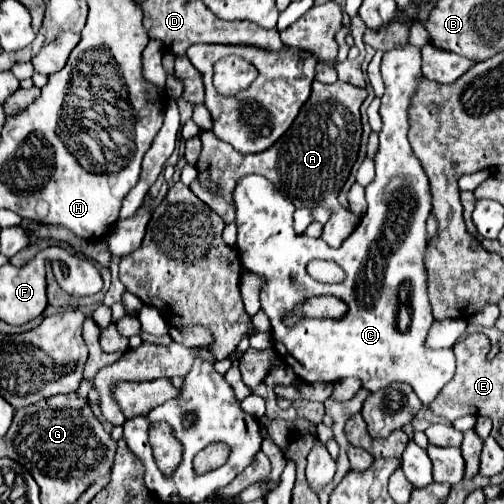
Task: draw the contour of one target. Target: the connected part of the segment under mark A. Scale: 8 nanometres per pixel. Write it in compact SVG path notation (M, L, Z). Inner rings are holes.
M320 81L312 83L312 93L304 107L300 109L298 117L294 119L292 127L264 153L240 155L228 143L216 139L212 133L202 133L202 155L196 165L198 169L198 185L190 185L194 195L206 203L230 224L235 220L235 207L232 199L232 187L238 177L248 173L264 175L282 195L286 195L294 207L312 207L320 205L328 209L332 221L338 221L338 229L334 229L330 237L330 245L338 247L358 225L358 217L352 215L346 207L340 205L338 195L342 185L346 183L352 165L358 159L360 137L362 137L362 123L360 123L360 105L366 99L366 89L354 87L344 81L336 81L332 85L324 85ZM208 183L216 183L220 187L220 195L210 193Z

